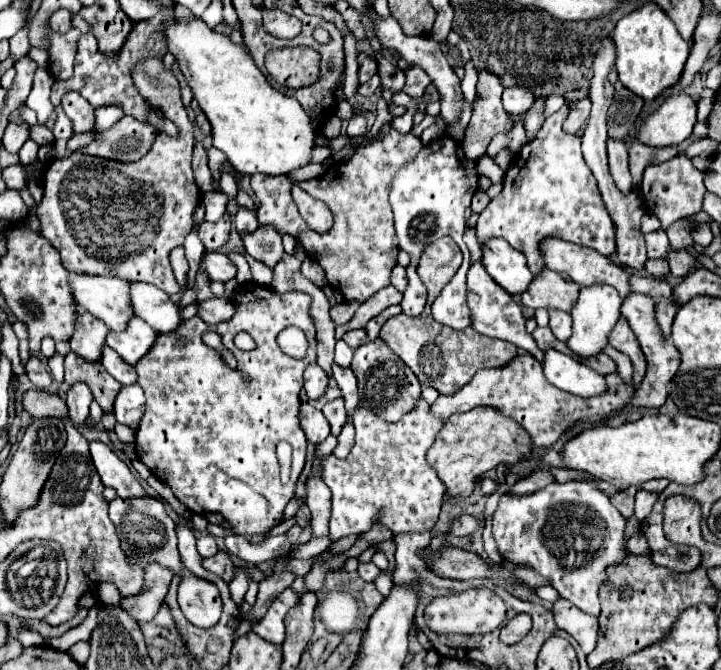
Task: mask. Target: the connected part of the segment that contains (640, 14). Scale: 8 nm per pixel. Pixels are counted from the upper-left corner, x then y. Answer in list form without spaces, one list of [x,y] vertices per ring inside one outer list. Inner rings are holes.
[[[648,2],[646,6],[626,14],[618,20],[612,32],[614,48],[616,48],[616,72],[618,80],[636,96],[652,102],[654,98],[662,96],[668,88],[678,84],[686,58],[690,54],[690,46],[686,40],[678,36],[674,22],[658,8],[658,4]]]

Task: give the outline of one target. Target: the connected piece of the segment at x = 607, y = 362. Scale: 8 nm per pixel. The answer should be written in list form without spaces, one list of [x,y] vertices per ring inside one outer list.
[[[606,354],[594,356],[594,360],[580,360],[580,362],[586,362],[586,366],[590,366],[596,372],[600,372],[602,376],[616,372],[616,362],[610,356],[606,356]]]

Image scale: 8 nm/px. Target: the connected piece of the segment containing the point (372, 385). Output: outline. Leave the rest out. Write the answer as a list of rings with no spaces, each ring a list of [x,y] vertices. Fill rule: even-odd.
[[[378,338],[374,342],[362,344],[354,352],[352,372],[358,378],[358,394],[360,404],[374,412],[376,416],[384,418],[386,422],[398,422],[406,412],[416,408],[420,400],[420,382],[414,372]]]

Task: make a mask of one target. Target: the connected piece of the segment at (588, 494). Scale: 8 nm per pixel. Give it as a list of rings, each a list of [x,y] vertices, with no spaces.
[[[572,480],[566,484],[552,482],[526,496],[502,494],[492,532],[504,560],[530,564],[552,580],[562,598],[590,616],[600,616],[598,588],[606,578],[606,568],[624,558],[624,528],[626,518],[594,482]]]

